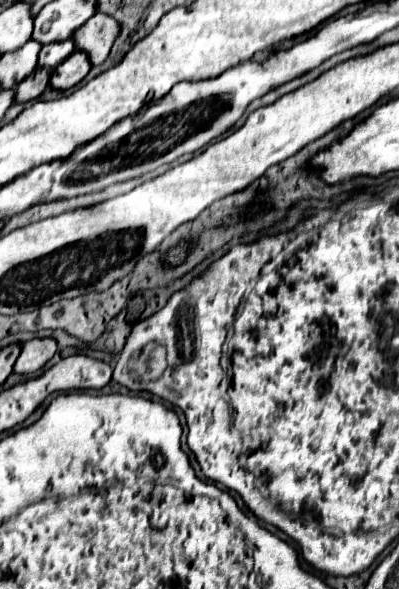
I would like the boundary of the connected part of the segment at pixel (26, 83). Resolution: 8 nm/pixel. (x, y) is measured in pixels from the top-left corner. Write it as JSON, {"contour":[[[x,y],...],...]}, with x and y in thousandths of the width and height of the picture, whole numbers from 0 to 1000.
{"contour":[[[110,112],[85,115],[85,122],[75,122],[75,126],[40,146],[40,177],[60,177],[60,173],[70,173],[70,170],[95,166],[95,163],[120,149],[125,126],[130,126],[125,115],[110,115]]]}

